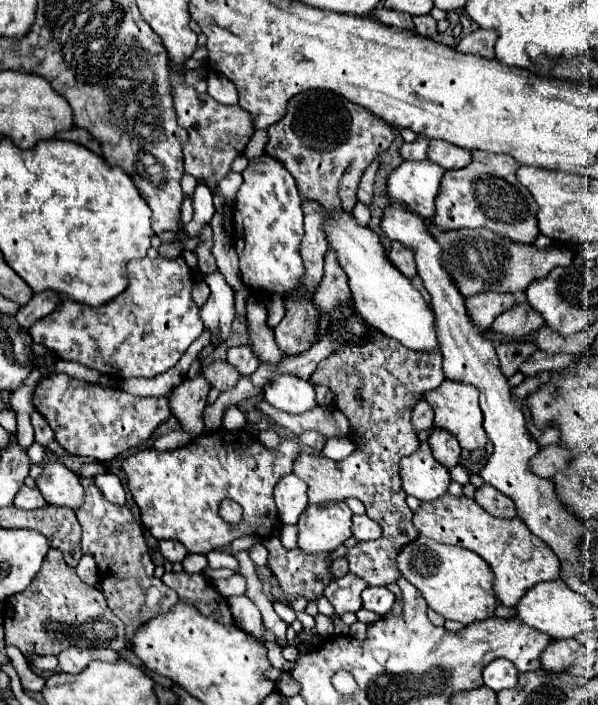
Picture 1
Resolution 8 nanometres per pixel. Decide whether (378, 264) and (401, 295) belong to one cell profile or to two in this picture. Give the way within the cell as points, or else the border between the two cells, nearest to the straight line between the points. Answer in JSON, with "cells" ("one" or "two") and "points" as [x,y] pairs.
{"cells":"one","points":[[384,281]]}

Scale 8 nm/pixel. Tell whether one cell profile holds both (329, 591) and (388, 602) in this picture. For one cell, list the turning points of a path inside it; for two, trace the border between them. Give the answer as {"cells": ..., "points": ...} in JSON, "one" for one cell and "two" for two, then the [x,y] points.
{"cells":"two","points":[[363,607],[361,593],[367,588],[367,586]]}

